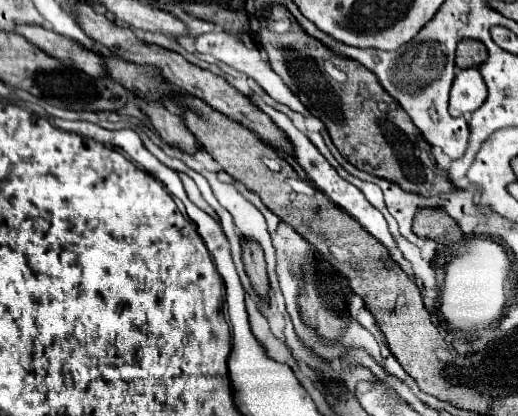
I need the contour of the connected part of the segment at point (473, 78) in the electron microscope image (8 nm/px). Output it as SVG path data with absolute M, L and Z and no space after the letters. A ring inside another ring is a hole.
M464 69L456 73L452 91L450 91L450 113L452 117L468 115L476 111L488 95L488 87L478 69Z

